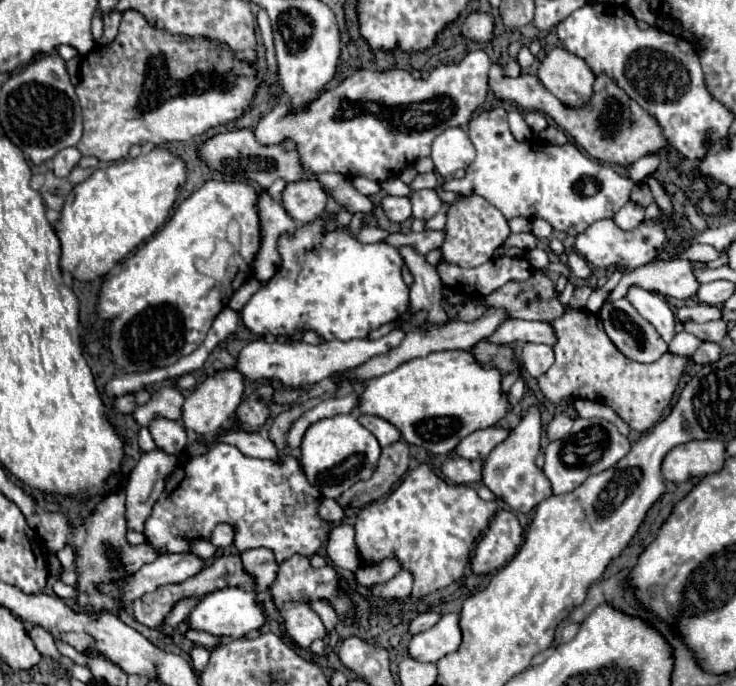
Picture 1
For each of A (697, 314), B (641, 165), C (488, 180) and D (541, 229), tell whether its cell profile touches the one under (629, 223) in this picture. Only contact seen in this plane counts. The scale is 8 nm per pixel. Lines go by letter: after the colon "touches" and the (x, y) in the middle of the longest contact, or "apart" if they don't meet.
A: apart
B: apart
C: touches (620, 208)
D: apart

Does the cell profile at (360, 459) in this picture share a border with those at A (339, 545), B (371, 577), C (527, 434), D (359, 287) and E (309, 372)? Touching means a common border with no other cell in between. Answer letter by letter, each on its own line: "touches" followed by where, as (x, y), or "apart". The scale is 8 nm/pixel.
A: apart
B: apart
C: apart
D: apart
E: apart

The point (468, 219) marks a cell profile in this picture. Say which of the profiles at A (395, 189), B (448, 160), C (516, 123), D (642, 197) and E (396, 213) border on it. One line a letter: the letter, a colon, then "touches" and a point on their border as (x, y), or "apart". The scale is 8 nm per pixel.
A: apart
B: apart
C: apart
D: apart
E: apart

